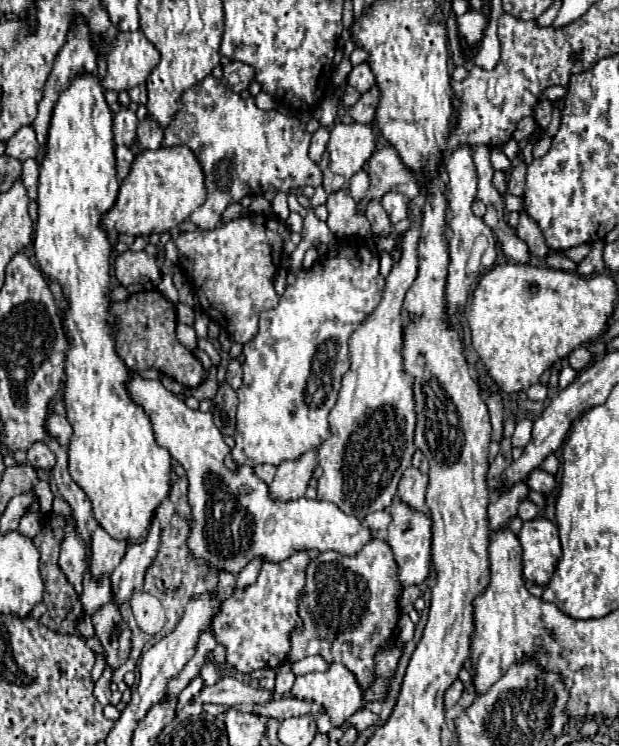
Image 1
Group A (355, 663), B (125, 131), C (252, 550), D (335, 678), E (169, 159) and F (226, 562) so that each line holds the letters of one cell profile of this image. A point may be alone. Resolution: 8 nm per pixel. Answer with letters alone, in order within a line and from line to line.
A
B
C F
D
E

